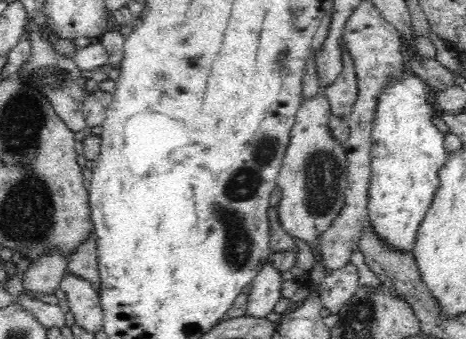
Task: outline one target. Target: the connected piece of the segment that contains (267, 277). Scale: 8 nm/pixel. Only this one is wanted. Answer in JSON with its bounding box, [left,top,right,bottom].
[245,262,282,318]

